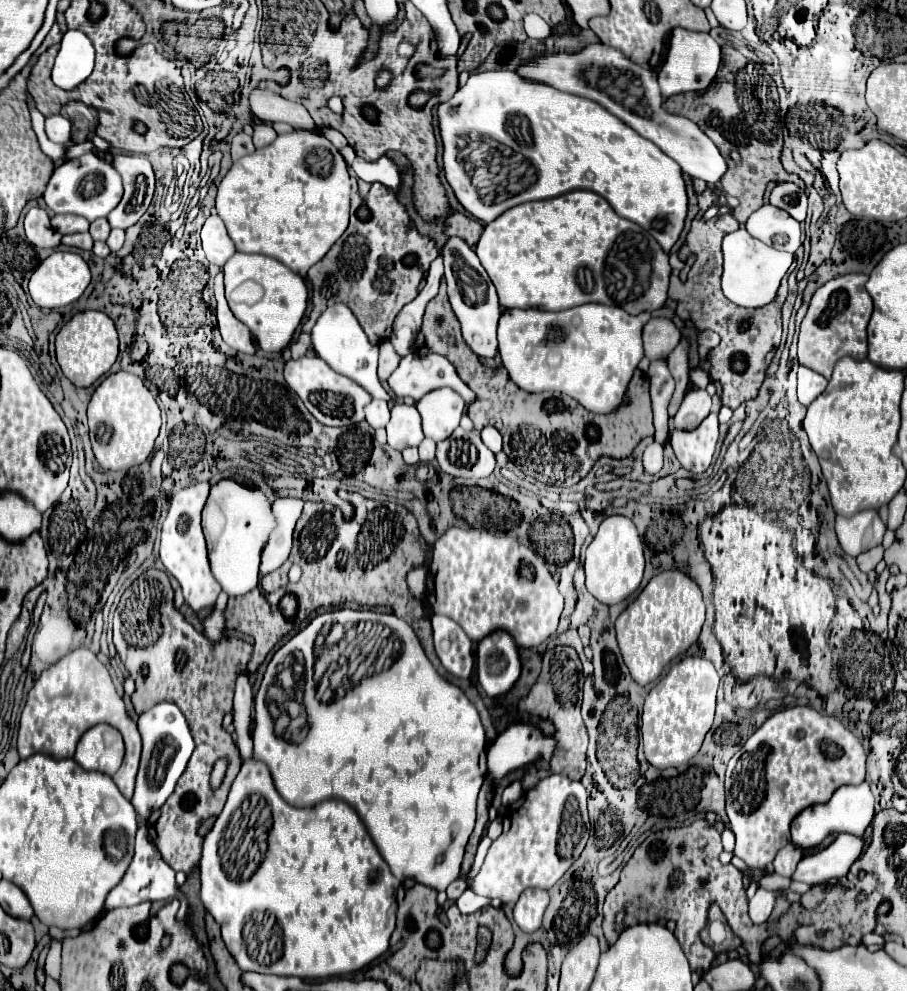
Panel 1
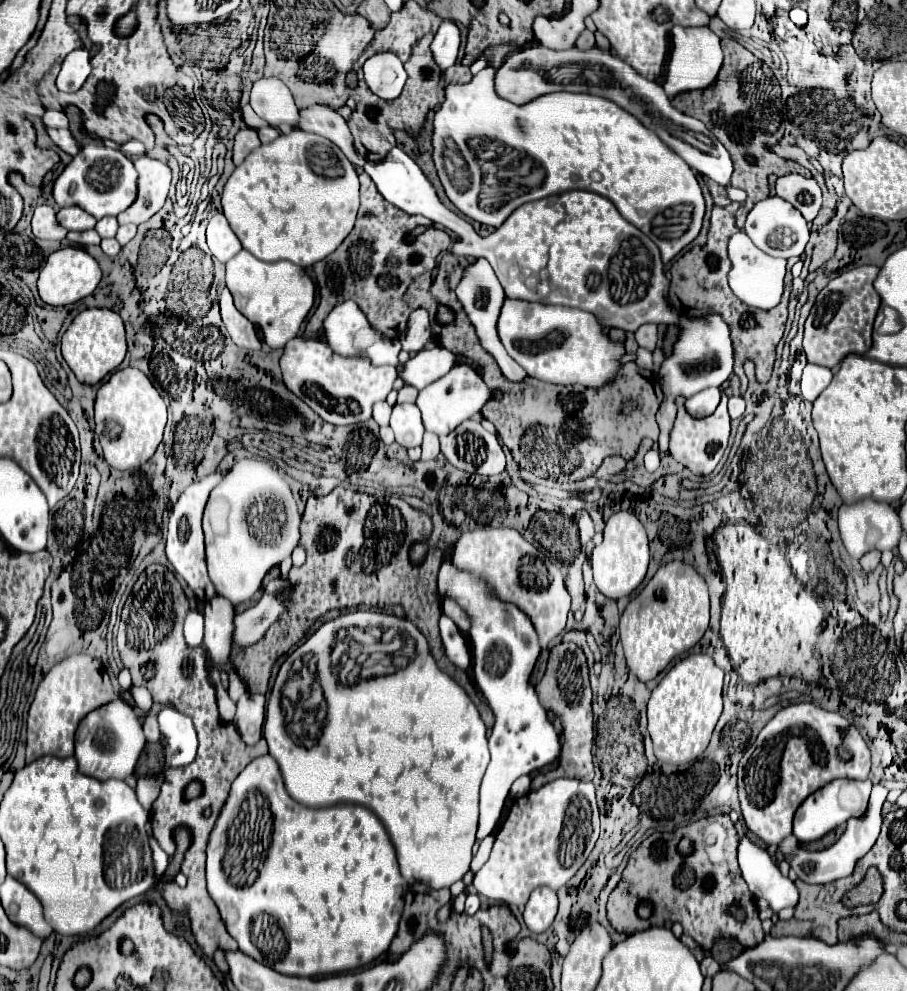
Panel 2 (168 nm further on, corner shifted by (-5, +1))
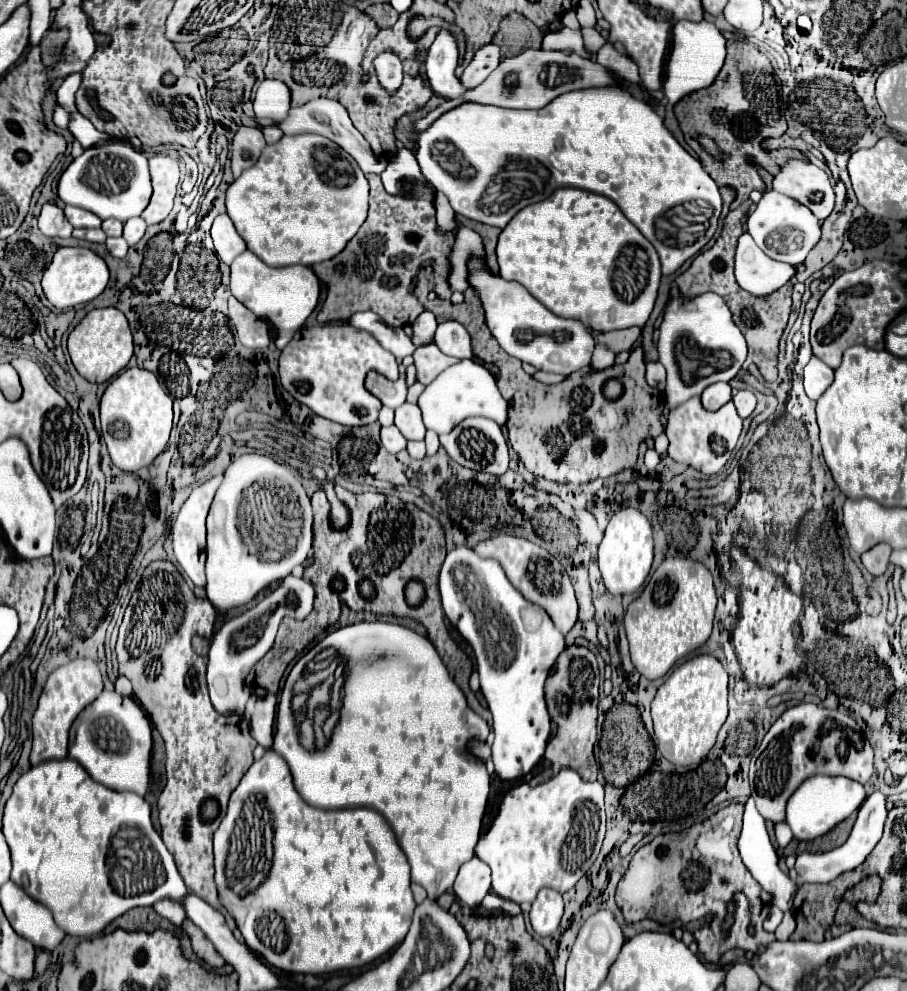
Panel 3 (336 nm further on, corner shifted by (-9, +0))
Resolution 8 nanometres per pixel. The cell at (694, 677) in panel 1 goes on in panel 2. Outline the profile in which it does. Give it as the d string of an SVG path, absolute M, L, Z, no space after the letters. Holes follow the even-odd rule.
M690 654L678 660L648 700L648 732L654 742L654 754L666 764L694 762L706 750L712 730L722 712L724 672L708 654Z

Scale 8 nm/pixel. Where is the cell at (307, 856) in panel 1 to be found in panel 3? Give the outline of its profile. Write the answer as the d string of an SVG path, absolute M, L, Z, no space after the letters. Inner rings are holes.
M254 695L246 707L246 711L250 713L250 733L258 741L258 745L266 747L266 753L260 761L252 763L252 767L242 777L240 785L234 789L228 803L228 813L214 833L218 895L222 905L234 917L246 945L258 951L276 969L318 975L340 969L364 967L374 959L386 955L392 947L400 945L408 933L412 913L416 907L410 891L410 865L402 855L394 831L390 829L386 819L374 809L358 807L358 809L326 811L310 807L302 801L302 797L294 789L288 763L270 747L274 741L272 729L276 717L276 703L278 703L276 695L266 697ZM257 793L262 793L266 797L267 809L274 820L272 869L268 879L256 891L240 897L226 883L224 863L230 847L230 835L236 825L236 819L242 813L244 801Z

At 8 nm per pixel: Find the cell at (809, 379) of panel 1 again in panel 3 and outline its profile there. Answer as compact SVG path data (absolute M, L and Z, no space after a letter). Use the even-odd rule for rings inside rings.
M812 357L804 367L804 389L810 399L818 399L832 385L832 381L834 371L818 357Z

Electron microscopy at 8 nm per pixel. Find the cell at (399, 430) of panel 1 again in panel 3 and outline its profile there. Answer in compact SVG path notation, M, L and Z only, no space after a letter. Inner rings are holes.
M404 403L396 409L396 427L402 431L406 439L424 439L424 423L422 423L422 413L420 407L414 403Z

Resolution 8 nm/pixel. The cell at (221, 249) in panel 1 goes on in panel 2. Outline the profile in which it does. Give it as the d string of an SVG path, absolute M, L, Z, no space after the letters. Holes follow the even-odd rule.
M216 214L210 218L208 228L206 228L206 242L212 256L220 260L222 264L226 264L232 256L236 256L242 250L242 244L232 232L224 214Z

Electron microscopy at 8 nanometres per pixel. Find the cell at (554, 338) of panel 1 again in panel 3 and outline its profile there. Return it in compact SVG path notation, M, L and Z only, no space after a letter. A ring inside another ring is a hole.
M480 257L468 259L468 283L482 301L490 333L496 337L496 341L508 355L514 355L516 359L530 363L540 371L564 375L570 375L572 371L590 365L590 357L596 343L580 321L562 319L554 315L520 283L502 279L500 275L486 271L484 259Z

